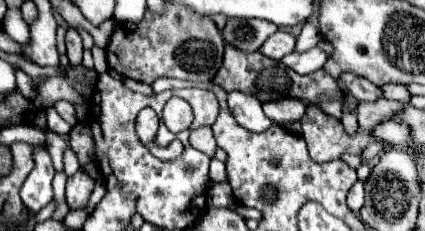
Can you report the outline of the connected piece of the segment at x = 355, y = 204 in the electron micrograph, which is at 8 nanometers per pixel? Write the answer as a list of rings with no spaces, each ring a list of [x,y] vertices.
[[[356,181],[356,183],[352,185],[352,189],[348,191],[348,207],[350,207],[354,213],[358,213],[362,205],[364,205],[364,185],[362,185],[360,181]]]

